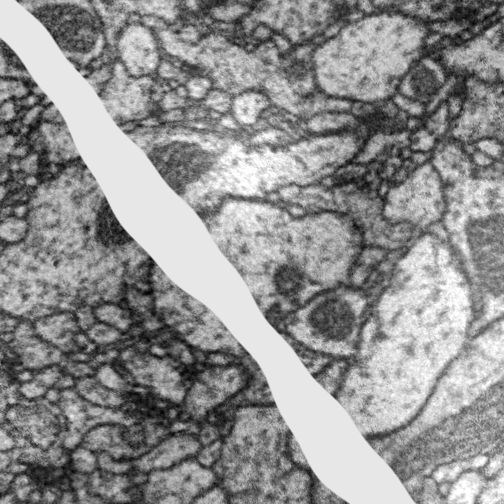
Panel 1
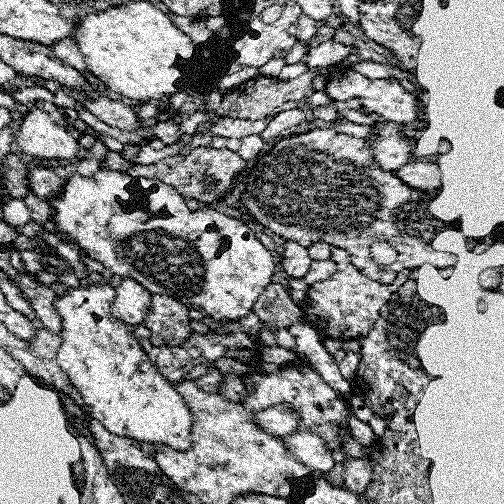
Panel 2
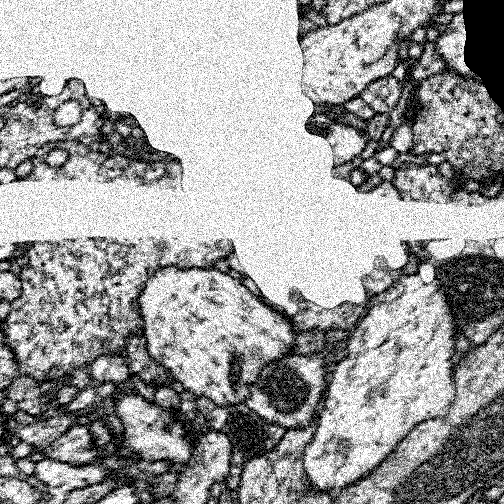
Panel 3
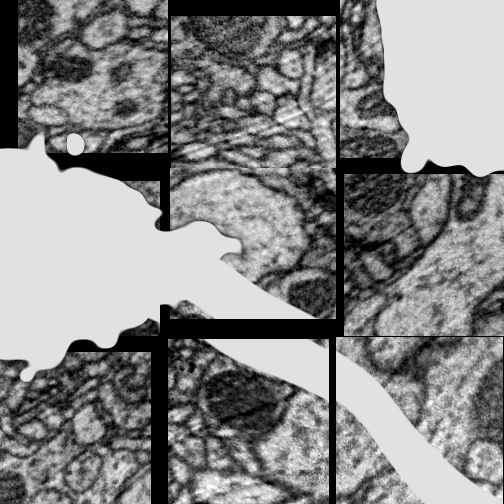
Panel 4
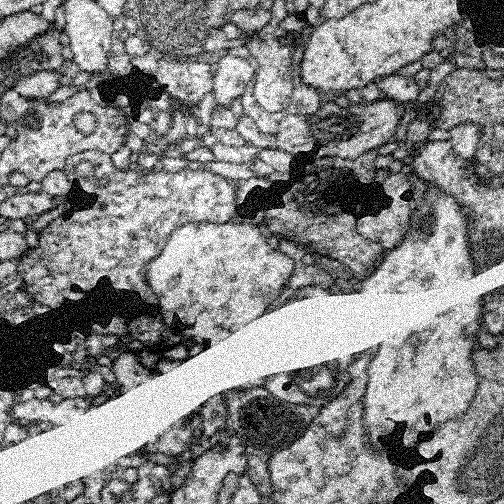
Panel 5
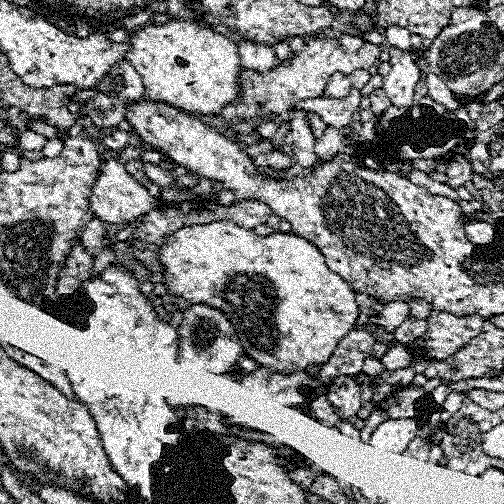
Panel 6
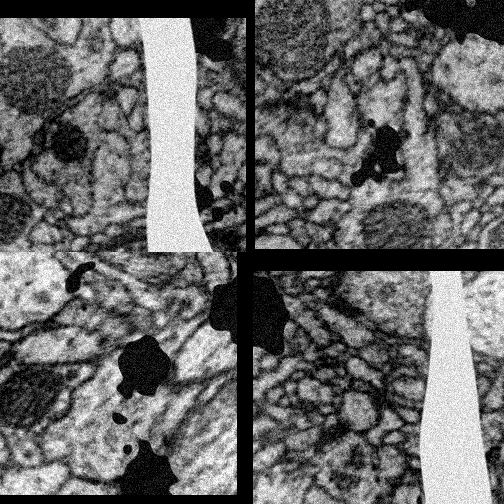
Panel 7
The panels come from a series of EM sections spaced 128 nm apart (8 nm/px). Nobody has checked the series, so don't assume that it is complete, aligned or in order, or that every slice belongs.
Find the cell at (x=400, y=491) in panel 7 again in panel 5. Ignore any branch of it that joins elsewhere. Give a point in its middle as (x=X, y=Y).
(x=199, y=492)

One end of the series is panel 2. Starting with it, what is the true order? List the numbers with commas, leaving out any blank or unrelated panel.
2, 6, 1, 3, 5, 4, 7

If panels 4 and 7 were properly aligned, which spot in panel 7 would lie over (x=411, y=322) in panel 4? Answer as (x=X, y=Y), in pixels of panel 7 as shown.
(x=190, y=372)

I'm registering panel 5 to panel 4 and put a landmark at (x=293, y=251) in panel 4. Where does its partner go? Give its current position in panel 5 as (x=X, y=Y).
(x=264, y=281)

